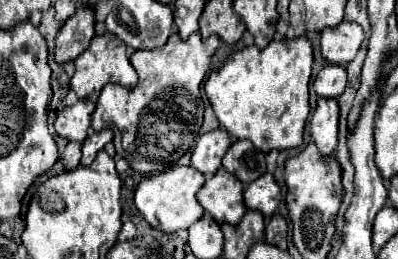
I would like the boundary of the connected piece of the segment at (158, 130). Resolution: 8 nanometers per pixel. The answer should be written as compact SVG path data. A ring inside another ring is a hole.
M173 33L161 49L135 51L131 55L131 65L135 67L139 81L133 87L117 83L107 83L103 87L97 109L91 115L91 127L95 131L83 141L81 165L91 165L97 151L113 139L113 133L115 139L119 139L117 155L121 155L131 169L141 175L163 173L177 163L195 143L203 123L203 101L199 89L217 45L217 37L203 41L199 33L193 33L187 41L183 41L177 33Z

